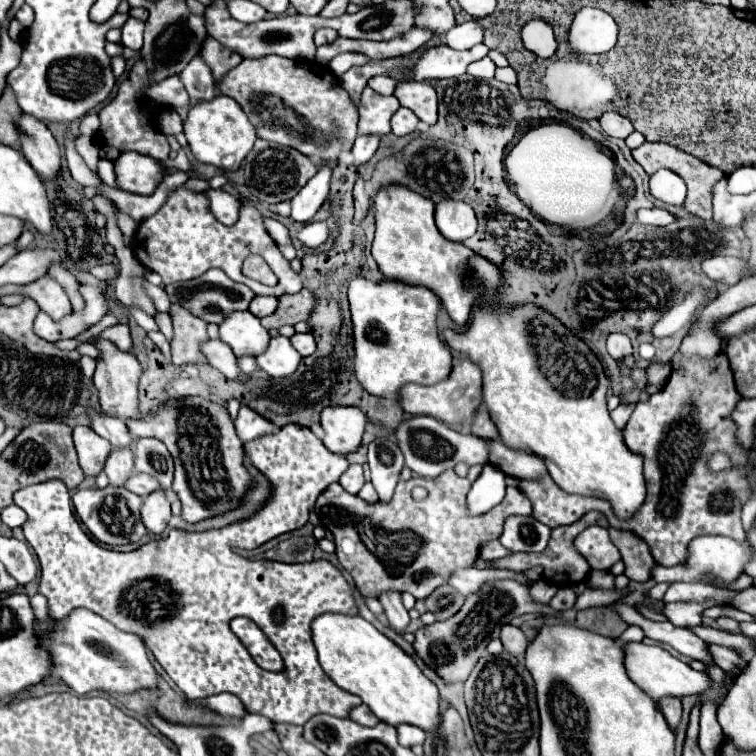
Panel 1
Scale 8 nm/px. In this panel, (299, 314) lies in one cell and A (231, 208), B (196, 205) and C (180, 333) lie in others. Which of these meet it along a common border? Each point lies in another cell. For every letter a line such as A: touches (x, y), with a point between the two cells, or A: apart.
A: apart
B: touches (291, 293)
C: apart

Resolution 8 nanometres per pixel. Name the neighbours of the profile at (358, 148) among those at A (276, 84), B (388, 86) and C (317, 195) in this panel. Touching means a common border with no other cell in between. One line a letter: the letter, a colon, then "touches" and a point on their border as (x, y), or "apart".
A: touches (353, 143)
B: apart
C: apart

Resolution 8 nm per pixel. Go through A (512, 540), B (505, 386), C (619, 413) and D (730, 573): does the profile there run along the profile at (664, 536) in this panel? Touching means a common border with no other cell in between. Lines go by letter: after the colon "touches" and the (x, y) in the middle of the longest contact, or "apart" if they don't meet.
A: touches (541, 522)
B: touches (606, 499)
C: touches (629, 417)
D: touches (693, 539)

